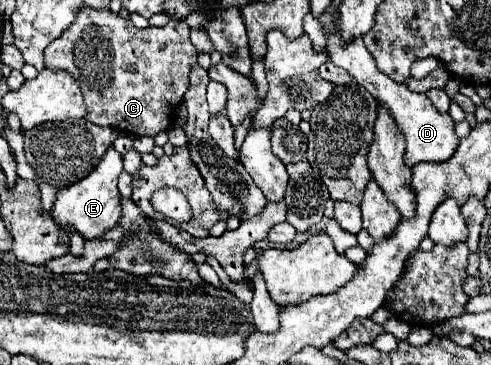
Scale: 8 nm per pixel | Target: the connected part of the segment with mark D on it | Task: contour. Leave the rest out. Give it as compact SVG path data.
M337 29L333 35L329 35L329 57L337 67L343 67L345 71L349 71L351 77L355 77L355 81L361 87L365 87L377 101L381 101L389 107L399 131L405 135L405 141L407 141L405 163L409 167L413 167L421 161L441 163L441 161L447 161L455 153L455 149L459 145L459 137L455 135L455 123L453 123L451 115L439 113L435 109L435 105L423 93L413 93L403 83L391 81L391 77L381 73L375 65L373 55L365 47L363 39L355 39L351 45L343 45L339 29Z

